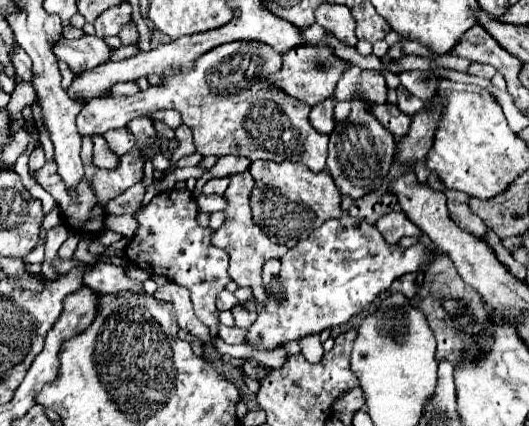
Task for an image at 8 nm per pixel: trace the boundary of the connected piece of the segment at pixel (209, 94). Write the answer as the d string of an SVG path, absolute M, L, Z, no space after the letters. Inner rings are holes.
M260 42L222 44L202 54L194 62L194 68L190 68L188 72L174 70L168 76L160 76L162 80L160 86L150 86L148 90L140 90L132 96L92 98L92 102L82 106L82 112L76 118L76 126L82 136L94 136L94 134L104 134L108 130L124 128L130 120L138 116L150 116L156 110L174 108L182 114L182 122L192 130L196 152L200 152L202 156L234 154L234 156L246 156L250 160L272 160L276 164L288 160L288 162L300 162L314 172L322 172L326 170L328 136L312 128L308 120L310 106L266 84L266 76L280 70L280 64L282 64L282 54L274 52L266 44L260 44Z

